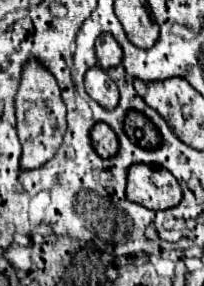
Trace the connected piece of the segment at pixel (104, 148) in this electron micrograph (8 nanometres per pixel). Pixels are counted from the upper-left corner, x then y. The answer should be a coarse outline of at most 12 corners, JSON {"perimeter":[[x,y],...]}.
{"perimeter":[[96,123],[90,137],[102,159],[120,149],[116,133],[106,123]]}

